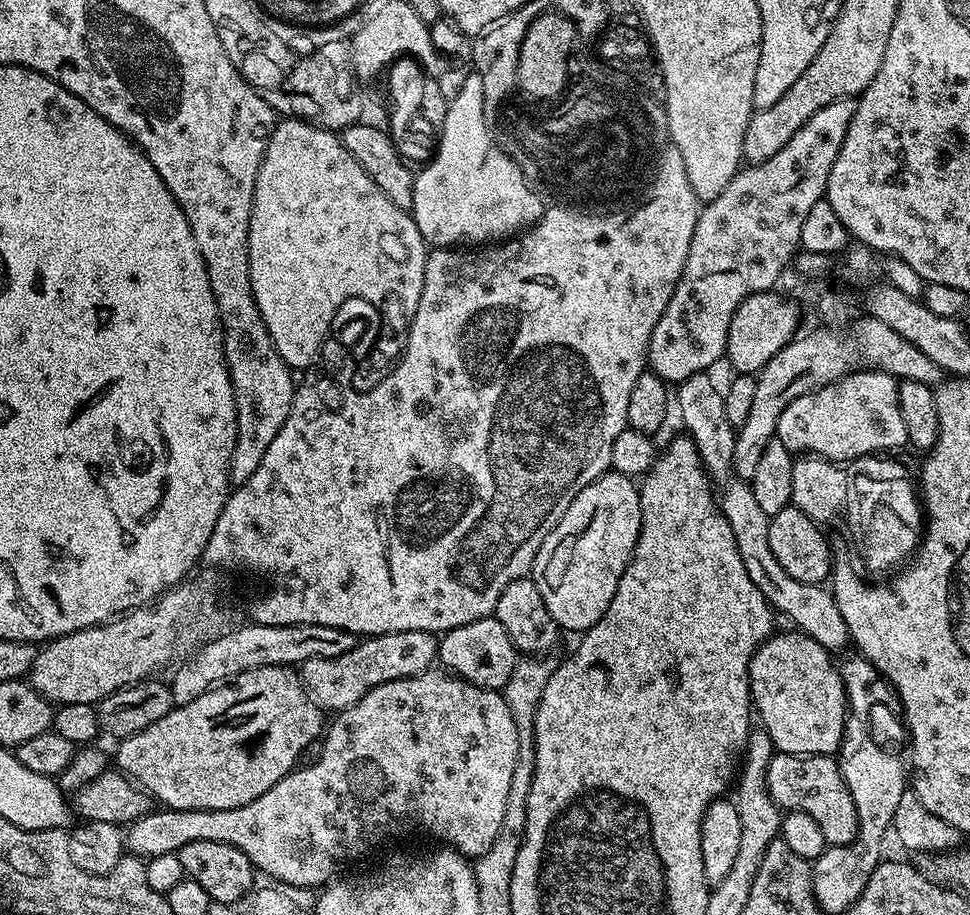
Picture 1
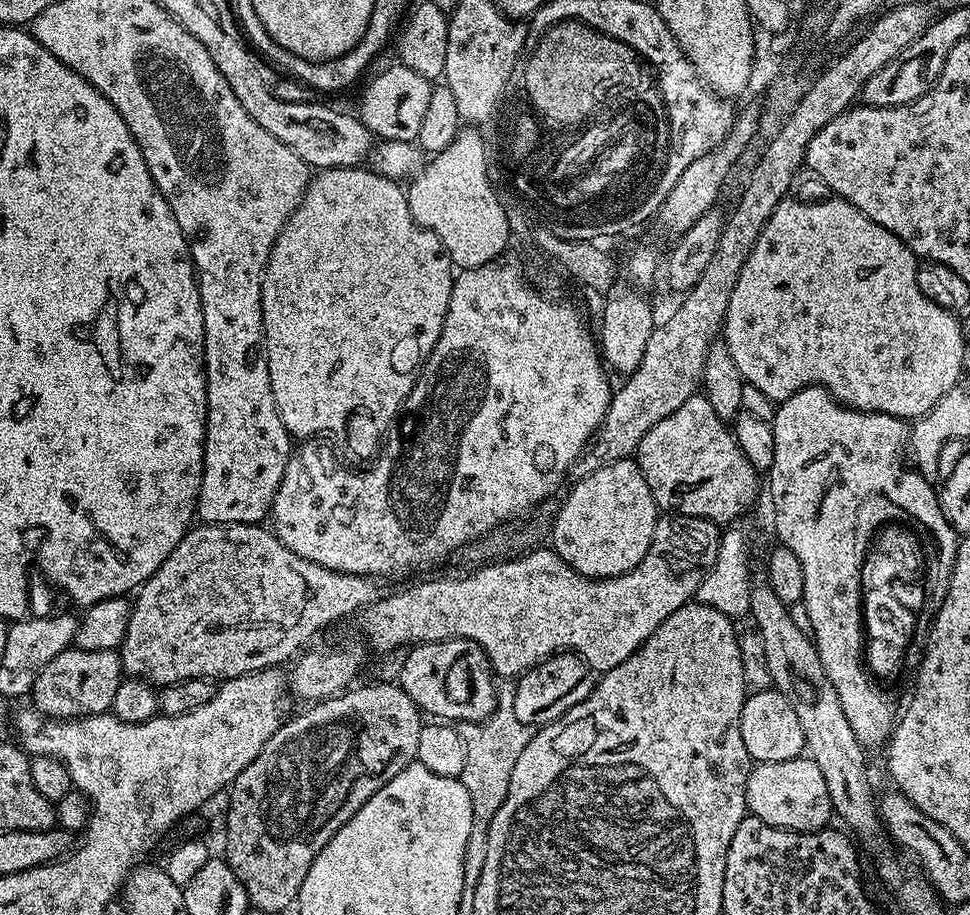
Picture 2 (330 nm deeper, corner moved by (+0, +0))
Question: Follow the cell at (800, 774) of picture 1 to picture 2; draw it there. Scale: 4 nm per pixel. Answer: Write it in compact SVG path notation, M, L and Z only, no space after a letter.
M807 755L795 756L786 762L757 763L753 767L746 782L746 802L748 812L756 816L762 822L770 826L778 826L795 832L818 832L822 828L829 827L833 819L832 803L830 802L830 790L826 790L826 781L822 779L822 770Z

